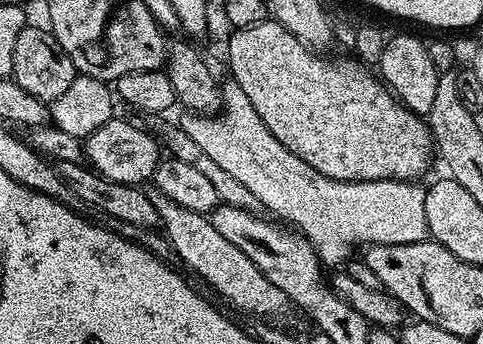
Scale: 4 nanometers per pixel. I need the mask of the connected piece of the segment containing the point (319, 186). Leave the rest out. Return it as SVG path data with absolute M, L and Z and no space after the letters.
M233 81L223 82L222 102L217 113L196 115L183 114L180 125L212 161L220 164L236 181L246 186L256 196L258 203L271 216L277 217L283 224L293 230L302 232L305 239L317 243L319 250L324 252L324 263L327 268L334 269L337 263L349 253L353 247L365 249L372 243L420 243L427 238L428 221L424 217L425 190L417 182L405 179L377 179L376 181L334 181L332 177L324 177L308 161L300 161L296 153L292 153L260 121L260 113L252 109L252 101L248 101L248 93L240 89Z

